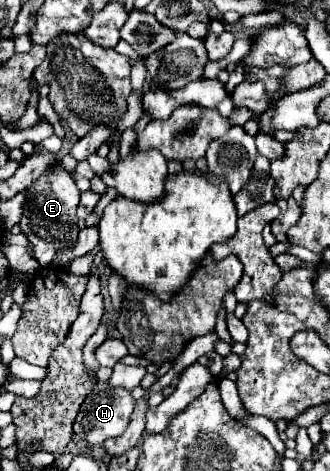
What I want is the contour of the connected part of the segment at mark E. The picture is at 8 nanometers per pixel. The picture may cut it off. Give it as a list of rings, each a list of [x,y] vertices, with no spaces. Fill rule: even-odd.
[[[49,168],[33,186],[29,188],[29,200],[21,218],[21,232],[29,236],[29,242],[35,248],[35,258],[41,266],[51,264],[61,250],[71,250],[77,244],[79,226],[77,226],[77,206],[79,190],[73,176],[63,168]]]

